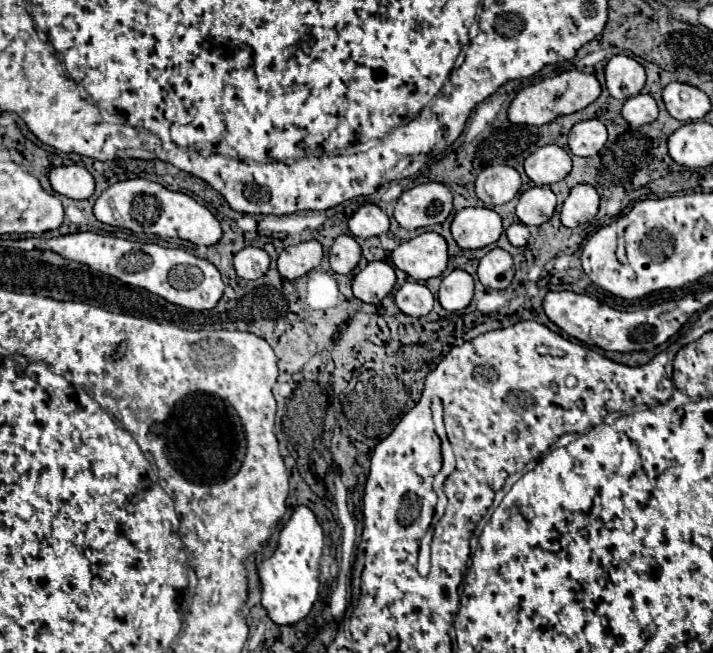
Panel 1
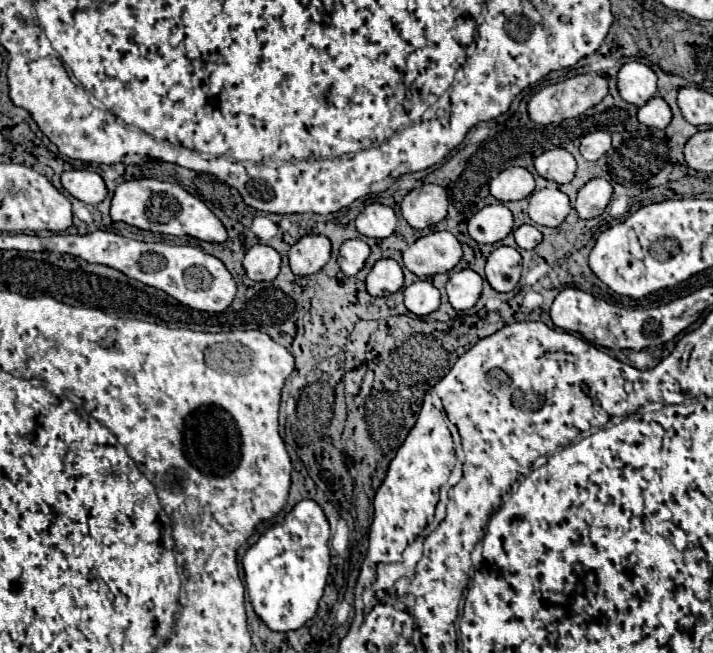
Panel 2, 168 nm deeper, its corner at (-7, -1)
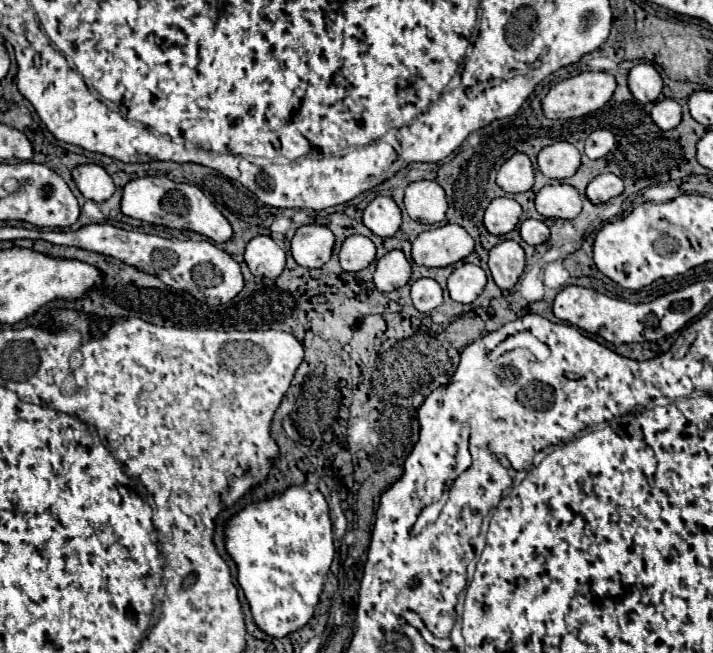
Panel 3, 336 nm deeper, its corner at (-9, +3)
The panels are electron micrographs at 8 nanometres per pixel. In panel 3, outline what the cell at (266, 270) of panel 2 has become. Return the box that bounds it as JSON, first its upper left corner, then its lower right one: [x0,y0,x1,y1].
[246,236,286,278]

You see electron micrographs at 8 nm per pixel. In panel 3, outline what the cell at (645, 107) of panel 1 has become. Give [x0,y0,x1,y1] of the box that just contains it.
[650,100,682,130]

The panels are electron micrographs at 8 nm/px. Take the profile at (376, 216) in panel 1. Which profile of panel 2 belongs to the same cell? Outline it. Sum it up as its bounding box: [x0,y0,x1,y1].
[356,204,396,238]

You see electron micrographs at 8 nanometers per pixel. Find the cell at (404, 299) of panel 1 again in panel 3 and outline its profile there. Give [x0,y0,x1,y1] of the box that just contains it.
[412,278,442,312]

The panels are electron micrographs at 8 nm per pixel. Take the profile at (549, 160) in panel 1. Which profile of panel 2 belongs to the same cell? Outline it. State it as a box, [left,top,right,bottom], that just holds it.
[534,148,576,184]

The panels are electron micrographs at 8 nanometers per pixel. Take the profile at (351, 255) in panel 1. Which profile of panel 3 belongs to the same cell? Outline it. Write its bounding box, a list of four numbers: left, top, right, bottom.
[340,234,376,272]

